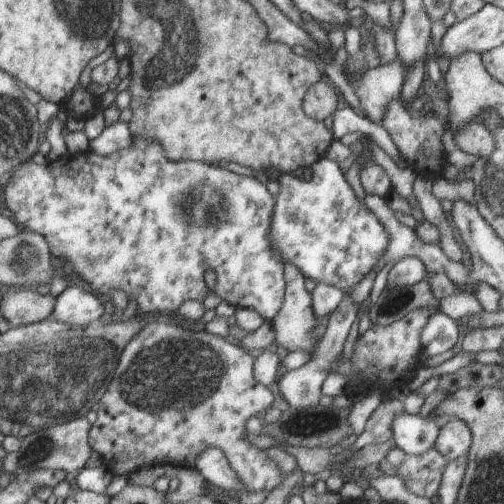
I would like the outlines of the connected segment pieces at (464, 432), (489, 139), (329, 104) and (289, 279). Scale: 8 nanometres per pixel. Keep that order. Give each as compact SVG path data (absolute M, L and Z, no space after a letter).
M453 417L446 421L438 432L435 448L452 461L469 452L472 444L472 433L470 427L459 418Z
M478 120L464 126L464 130L454 134L452 138L460 150L478 158L488 158L497 147L496 136Z
M325 80L316 82L308 88L303 101L303 109L312 119L323 122L330 114L334 114L342 103L337 90Z
M290 262L284 264L286 286L284 287L283 306L279 310L278 316L272 321L272 327L276 334L277 343L283 346L286 351L304 350L304 352L312 354L314 358L317 347L320 345L322 331L318 327L319 320L316 318L316 314L312 312L312 295L306 290L304 280L304 276L294 264Z

